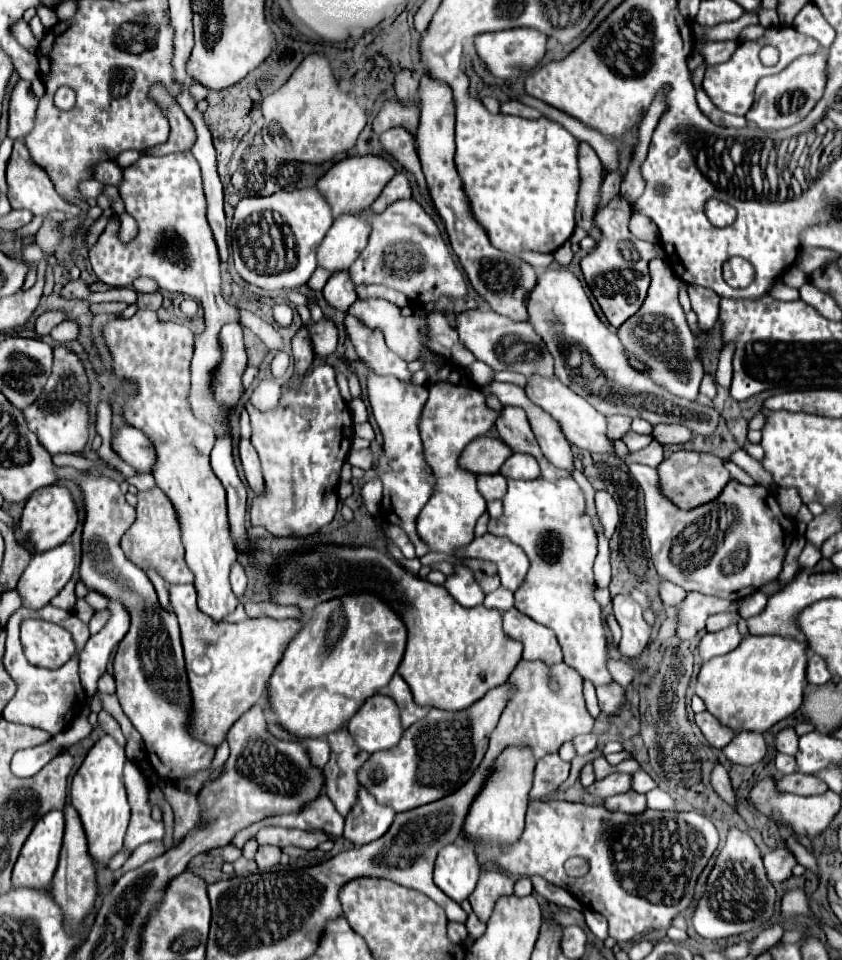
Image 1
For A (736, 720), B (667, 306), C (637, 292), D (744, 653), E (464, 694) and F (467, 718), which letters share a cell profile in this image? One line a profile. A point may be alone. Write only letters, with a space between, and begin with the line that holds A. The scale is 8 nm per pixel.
A D
B
C
E
F

